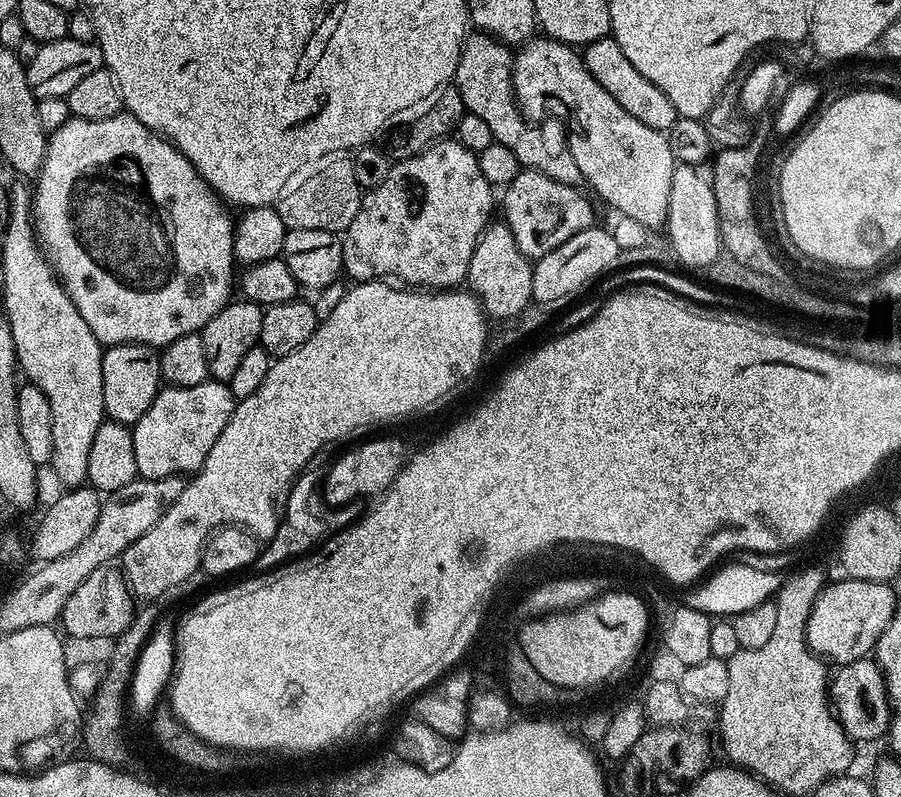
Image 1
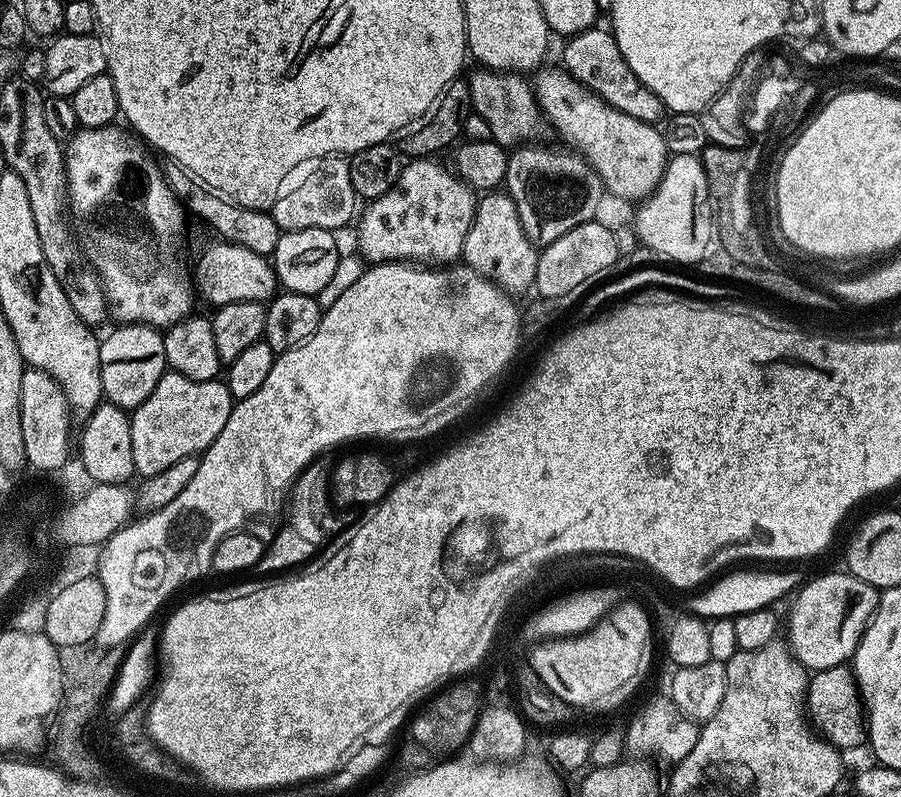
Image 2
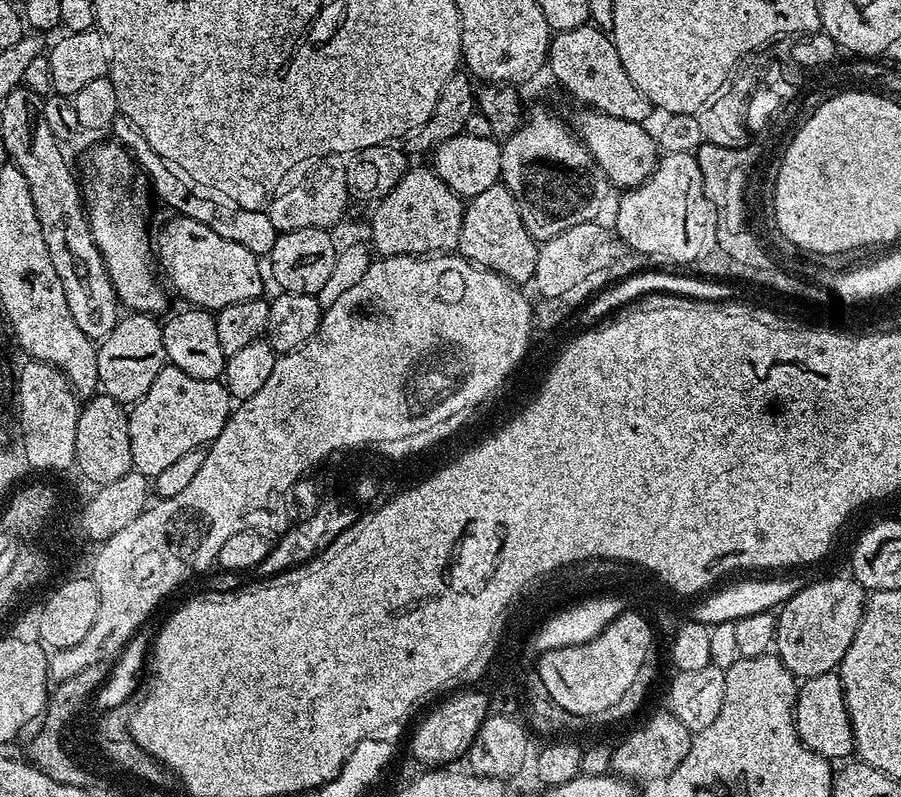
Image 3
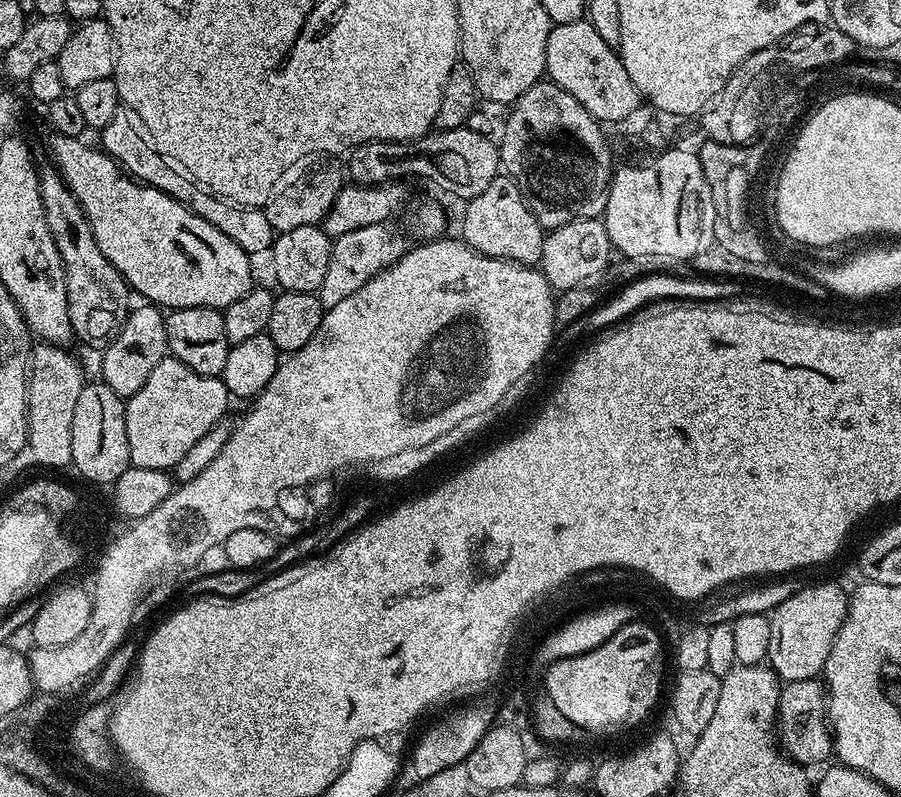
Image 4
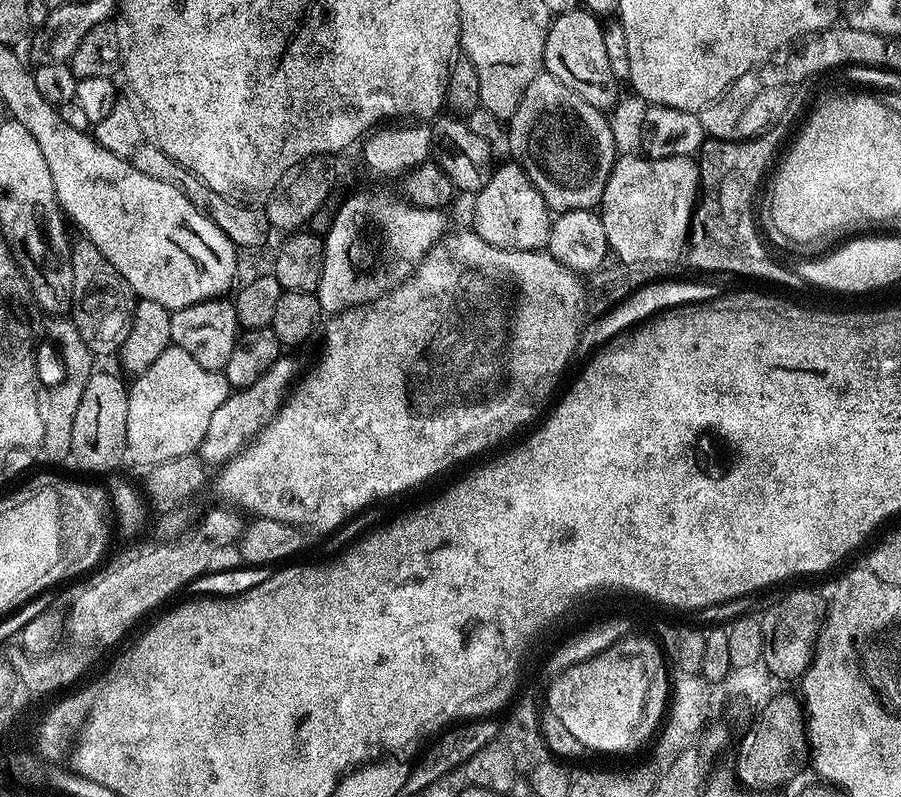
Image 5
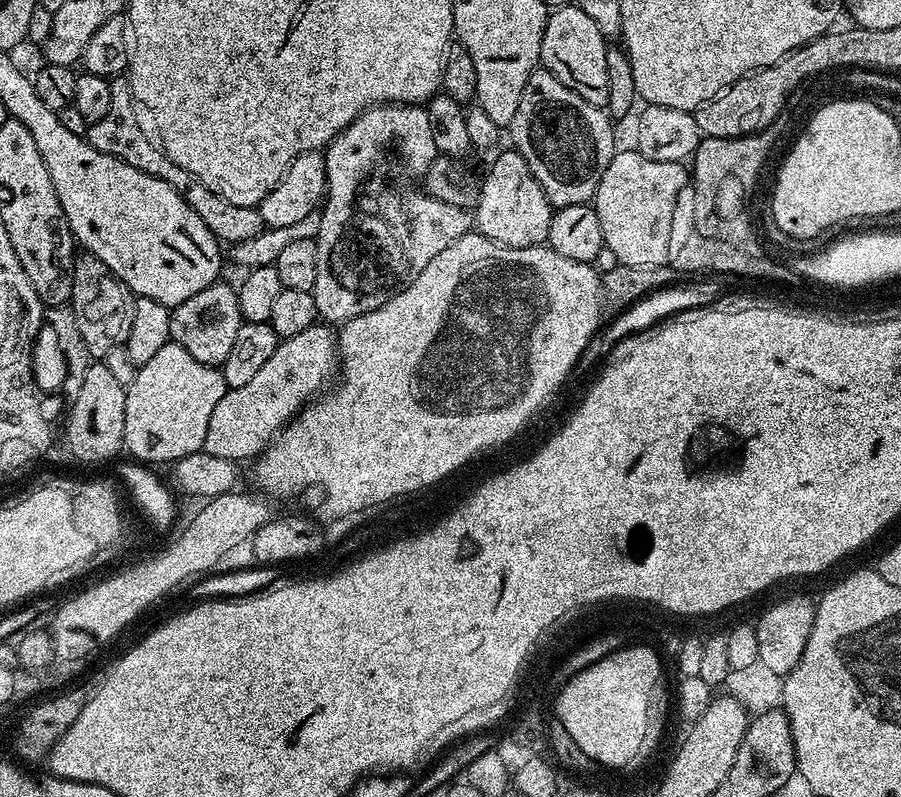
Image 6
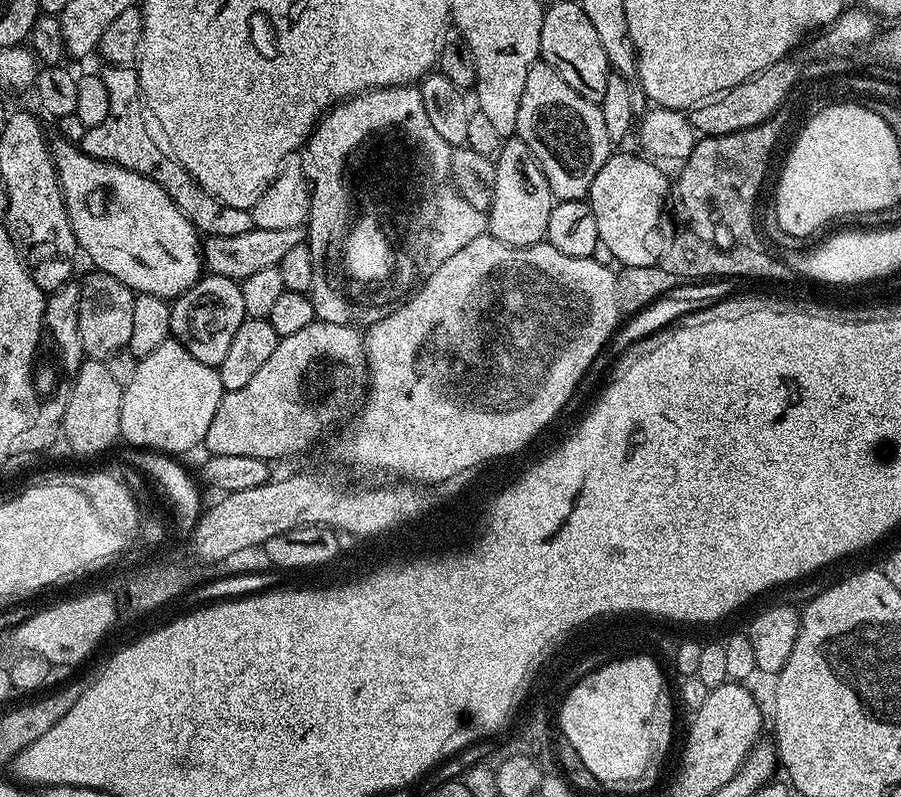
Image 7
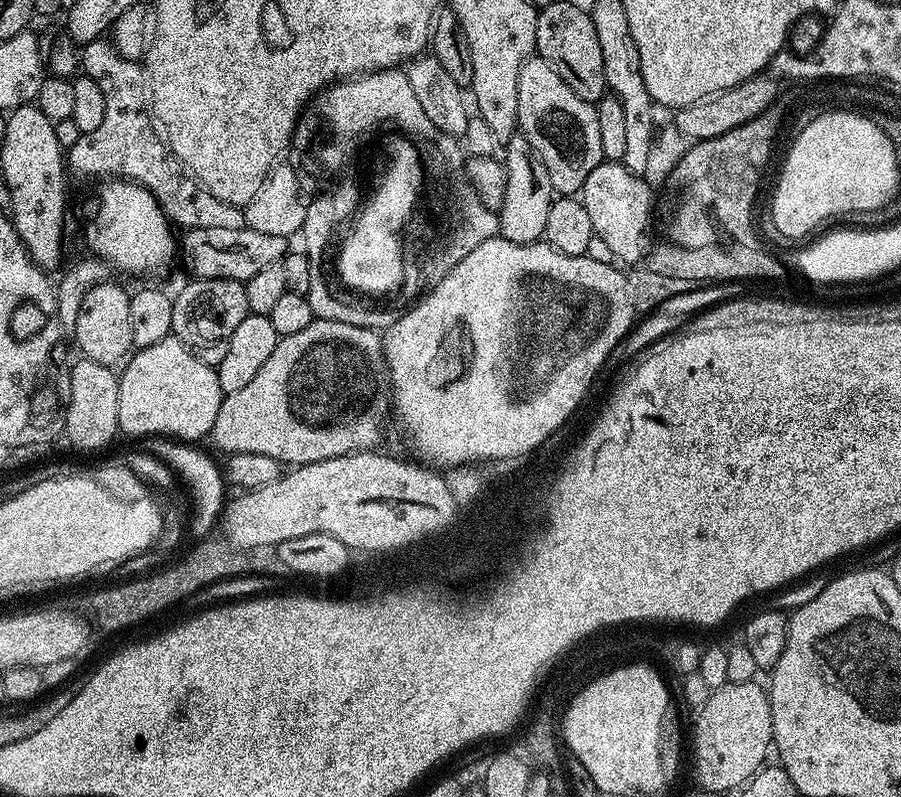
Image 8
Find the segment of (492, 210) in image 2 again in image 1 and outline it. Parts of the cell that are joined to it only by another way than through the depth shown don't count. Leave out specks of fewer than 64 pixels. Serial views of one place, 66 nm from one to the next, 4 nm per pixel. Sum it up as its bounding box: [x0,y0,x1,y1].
[466,222,533,322]

